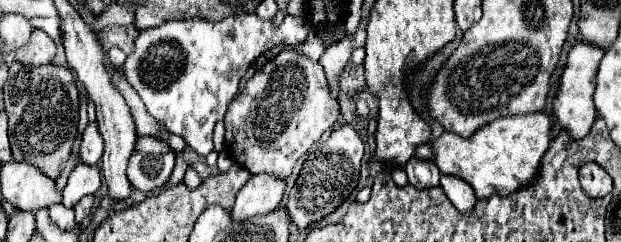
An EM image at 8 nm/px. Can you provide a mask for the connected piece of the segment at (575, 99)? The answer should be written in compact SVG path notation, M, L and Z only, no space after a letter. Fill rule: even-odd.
M577 42L569 56L567 56L567 66L563 70L561 76L561 86L559 92L553 100L553 110L557 116L557 122L561 124L561 128L565 128L567 132L571 132L571 136L575 136L575 140L583 138L593 122L595 122L595 102L593 102L593 92L595 92L595 76L597 76L597 68L599 62L603 58L605 50L587 42Z

